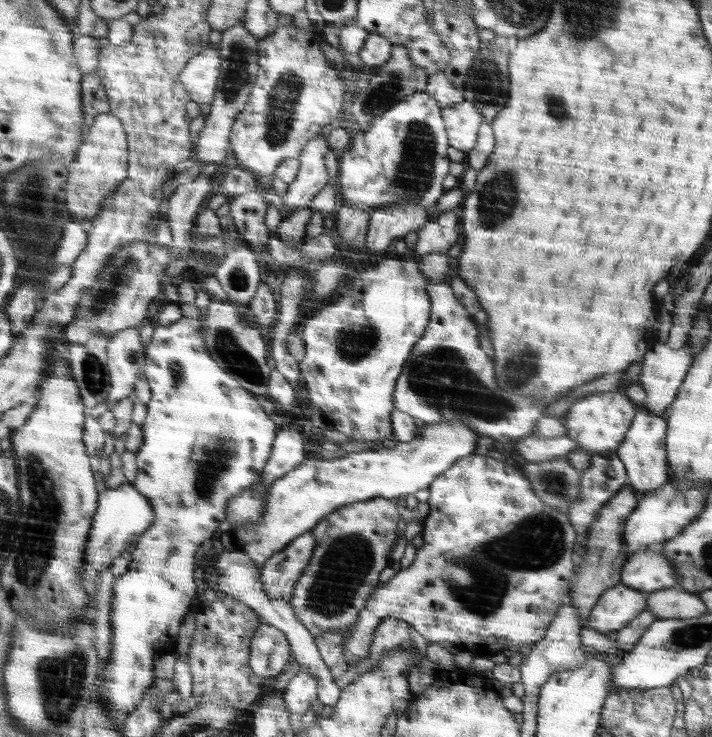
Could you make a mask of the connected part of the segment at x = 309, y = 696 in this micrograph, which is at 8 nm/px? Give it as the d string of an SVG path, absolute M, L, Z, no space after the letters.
M301 669L290 679L284 690L284 703L290 714L302 716L310 709L316 700L316 688L319 688L318 681L308 669Z

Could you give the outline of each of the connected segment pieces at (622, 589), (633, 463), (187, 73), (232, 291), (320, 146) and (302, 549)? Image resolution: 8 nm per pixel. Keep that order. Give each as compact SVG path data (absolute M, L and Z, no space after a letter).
M620 584L603 593L588 615L587 626L599 633L611 635L648 608L646 593Z
M645 403L636 404L636 416L628 429L623 444L616 450L625 466L627 482L636 490L639 497L656 493L668 483L670 464L667 462L667 419L665 415L656 415L646 409Z
M214 48L204 50L180 75L192 101L200 103L205 110L208 110L219 94L219 50Z
M243 241L236 249L221 256L214 275L230 302L249 304L262 276L258 253Z
M322 132L304 145L303 153L297 159L300 164L297 177L282 196L286 208L291 212L288 216L298 208L310 207L310 201L322 188L337 186L334 180L330 180L325 164L325 156L330 150L328 139Z
M312 531L300 534L300 537L266 562L260 570L260 580L268 597L291 600L297 580L307 568L316 543Z

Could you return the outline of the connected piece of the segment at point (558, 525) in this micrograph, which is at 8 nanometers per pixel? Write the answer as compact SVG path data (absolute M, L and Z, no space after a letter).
M476 453L471 457L461 458L456 461L450 469L436 477L436 480L432 481L432 484L427 489L430 491L430 499L427 502L429 512L422 523L423 530L421 532L424 544L418 549L416 559L408 568L400 569L388 582L380 581L380 585L372 591L372 596L368 597L364 609L360 610L360 618L356 619L356 624L344 638L343 654L348 667L355 666L359 661L368 657L368 650L373 644L376 628L388 617L397 618L412 625L414 630L428 642L449 642L460 650L476 653L478 657L502 658L509 652L518 650L521 646L531 647L532 644L543 640L546 627L554 619L556 611L565 602L565 598L569 596L570 580L574 577L574 569L576 569L573 556L576 534L568 523L568 517L565 514L553 510L532 491L531 482L528 481L528 477L524 475L520 468L508 464L507 460L500 461L488 458L488 456L478 456L478 453Z

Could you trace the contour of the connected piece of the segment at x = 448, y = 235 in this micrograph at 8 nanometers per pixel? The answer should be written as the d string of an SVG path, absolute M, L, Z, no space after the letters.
M437 221L428 222L417 231L418 240L415 244L415 252L419 256L430 254L434 251L446 251L456 244L460 236L460 227L442 227Z

